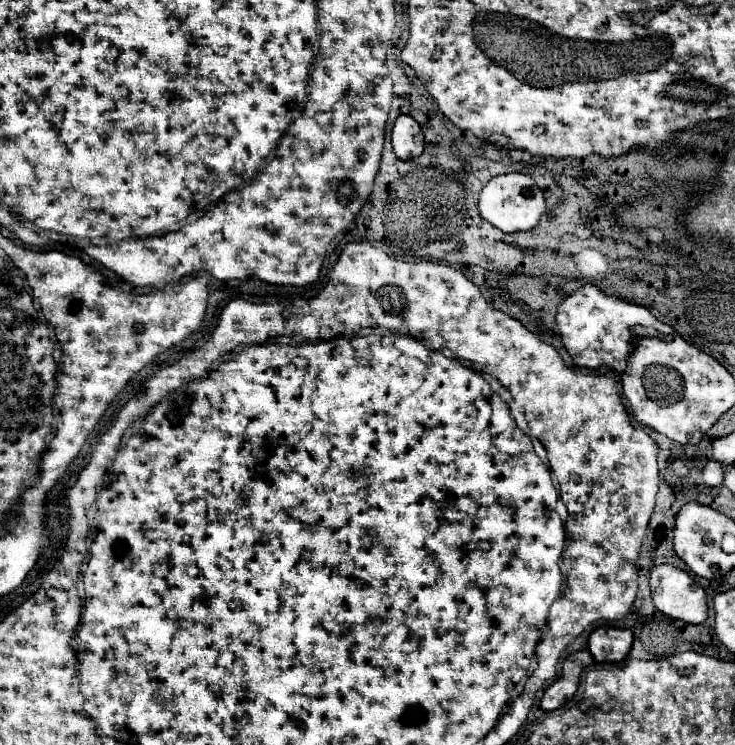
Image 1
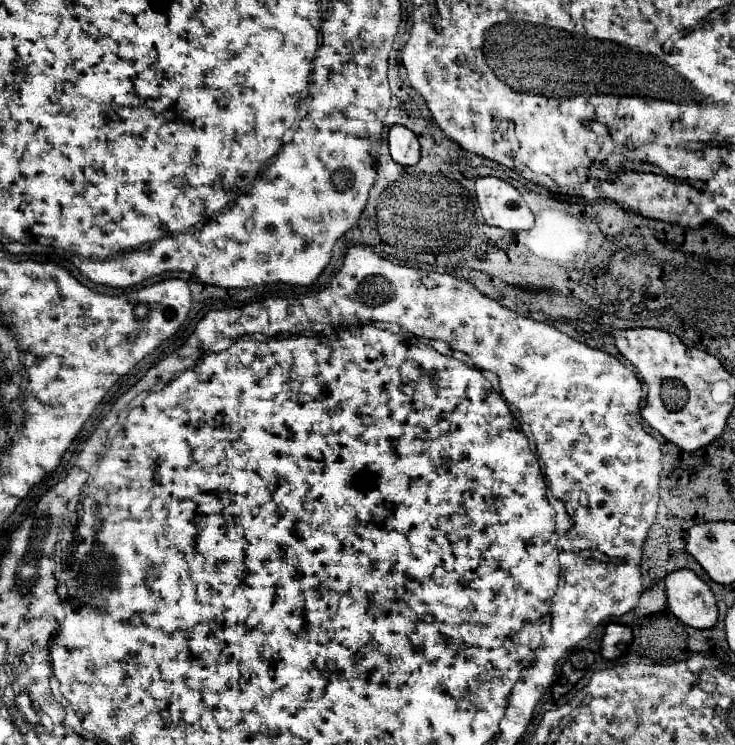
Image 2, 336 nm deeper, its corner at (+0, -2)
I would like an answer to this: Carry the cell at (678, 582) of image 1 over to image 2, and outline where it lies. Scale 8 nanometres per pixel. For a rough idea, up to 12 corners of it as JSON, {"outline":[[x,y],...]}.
{"outline":[[689,568],[665,576],[669,610],[691,628],[713,628],[717,604]]}

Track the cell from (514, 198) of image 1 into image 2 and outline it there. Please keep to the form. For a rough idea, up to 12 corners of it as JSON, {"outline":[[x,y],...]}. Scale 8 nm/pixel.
{"outline":[[495,176],[475,194],[489,226],[529,230],[533,212],[521,192]]}

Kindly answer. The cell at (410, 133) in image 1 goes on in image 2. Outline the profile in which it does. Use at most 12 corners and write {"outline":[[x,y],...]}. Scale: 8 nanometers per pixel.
{"outline":[[409,128],[389,130],[389,152],[395,162],[419,162],[419,140]]}

